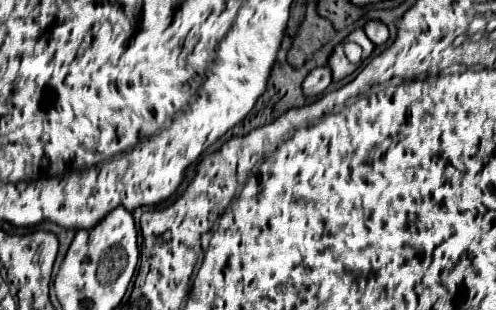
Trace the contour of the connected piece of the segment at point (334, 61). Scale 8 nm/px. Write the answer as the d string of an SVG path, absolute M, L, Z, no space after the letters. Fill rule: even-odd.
M340 42L340 44L334 48L334 52L330 54L328 66L332 68L334 80L342 80L342 78L346 78L348 74L352 74L352 72L358 68L356 64L352 64L352 62L344 56L344 42Z

